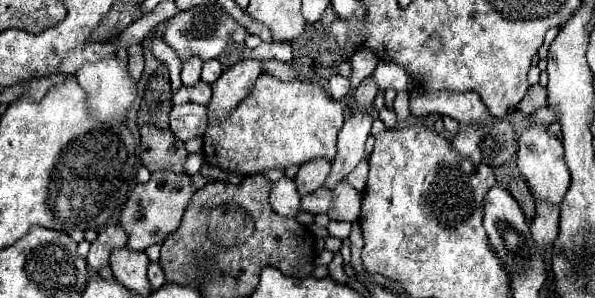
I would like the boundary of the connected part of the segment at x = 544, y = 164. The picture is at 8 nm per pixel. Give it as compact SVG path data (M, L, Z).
M531 125L527 127L519 137L519 151L517 151L517 167L523 173L523 177L529 183L529 189L535 197L559 205L563 195L569 189L569 169L563 157L563 145L561 141L547 131L543 125Z

